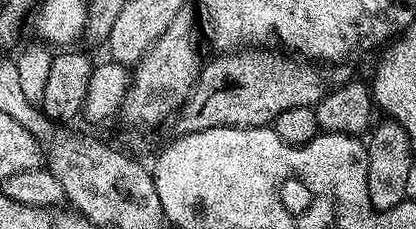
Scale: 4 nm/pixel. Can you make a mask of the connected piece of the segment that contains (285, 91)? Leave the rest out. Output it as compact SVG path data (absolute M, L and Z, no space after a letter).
M246 47L241 51L233 51L223 55L216 55L212 62L205 64L200 71L200 78L192 93L180 106L175 114L177 130L180 133L206 131L210 127L234 127L235 129L249 129L250 127L268 127L272 120L282 111L290 111L290 107L315 106L330 91L328 77L323 68L312 63L305 63L300 59L280 53L267 53L264 47Z

